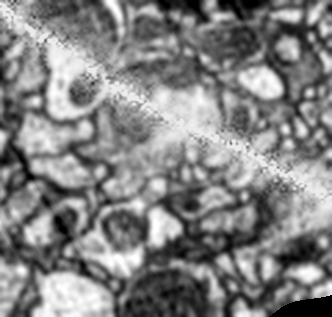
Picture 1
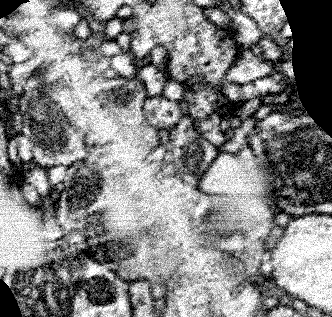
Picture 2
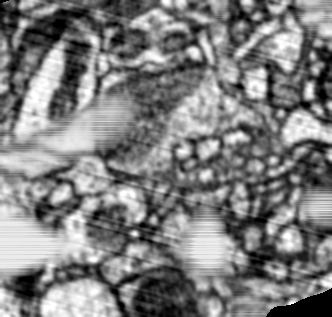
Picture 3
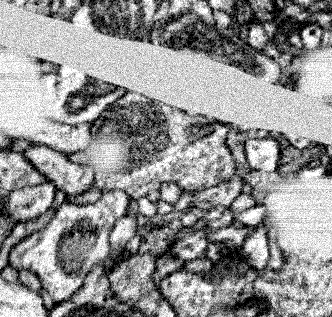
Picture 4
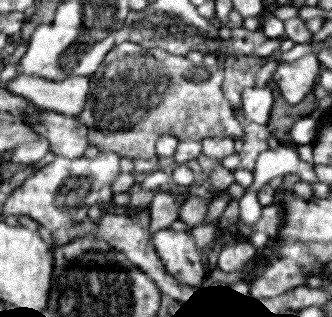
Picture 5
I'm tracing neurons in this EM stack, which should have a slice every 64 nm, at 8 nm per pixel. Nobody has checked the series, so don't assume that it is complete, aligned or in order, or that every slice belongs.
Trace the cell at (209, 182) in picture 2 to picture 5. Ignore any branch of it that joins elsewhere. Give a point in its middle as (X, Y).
(122, 184)

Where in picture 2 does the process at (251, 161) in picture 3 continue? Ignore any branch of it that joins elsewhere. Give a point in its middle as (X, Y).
(161, 111)

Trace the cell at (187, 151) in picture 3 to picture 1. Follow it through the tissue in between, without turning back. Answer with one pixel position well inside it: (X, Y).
(192, 152)

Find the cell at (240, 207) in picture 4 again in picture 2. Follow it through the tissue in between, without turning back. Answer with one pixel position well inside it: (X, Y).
(124, 64)

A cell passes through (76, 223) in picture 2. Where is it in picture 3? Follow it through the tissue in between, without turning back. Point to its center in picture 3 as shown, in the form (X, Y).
(144, 112)

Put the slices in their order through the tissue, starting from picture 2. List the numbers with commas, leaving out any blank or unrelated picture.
2, 1, 4, 5, 3

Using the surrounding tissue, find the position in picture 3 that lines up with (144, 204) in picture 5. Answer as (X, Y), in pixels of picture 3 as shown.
(181, 214)

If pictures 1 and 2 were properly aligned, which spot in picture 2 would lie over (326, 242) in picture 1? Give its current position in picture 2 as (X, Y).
(218, 13)

